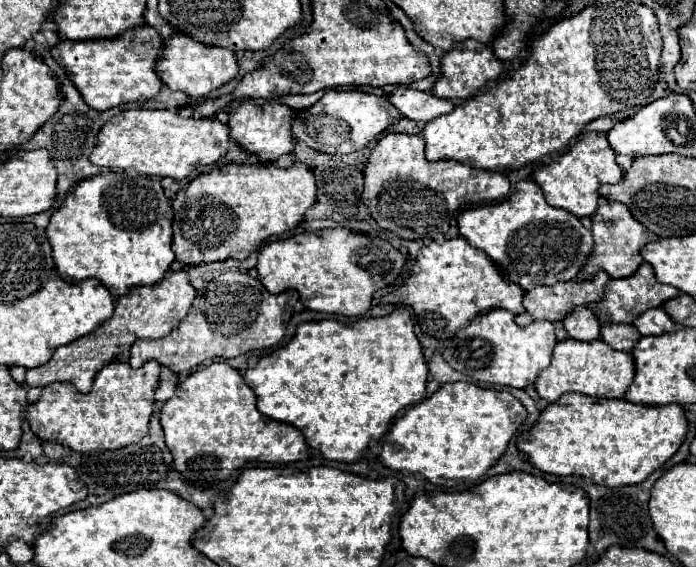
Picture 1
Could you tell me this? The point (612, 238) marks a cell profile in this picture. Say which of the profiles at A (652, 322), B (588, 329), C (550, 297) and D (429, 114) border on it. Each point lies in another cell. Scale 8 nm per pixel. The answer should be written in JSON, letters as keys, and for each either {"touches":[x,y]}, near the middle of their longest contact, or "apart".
{"A":"apart","B":"apart","C":{"touches":[588,279]},"D":"apart"}

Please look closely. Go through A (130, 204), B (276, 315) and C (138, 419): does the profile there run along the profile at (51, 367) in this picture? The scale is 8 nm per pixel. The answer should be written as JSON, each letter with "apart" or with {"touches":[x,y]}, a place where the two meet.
{"A":{"touches":[143,285]},"B":{"touches":[171,330]},"C":{"touches":[74,385]}}

